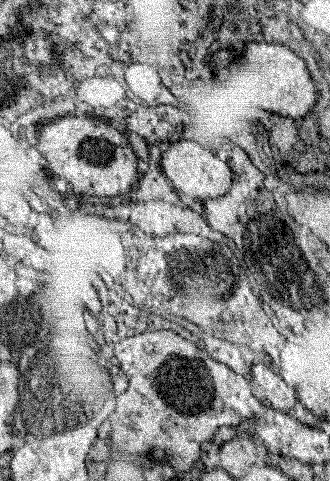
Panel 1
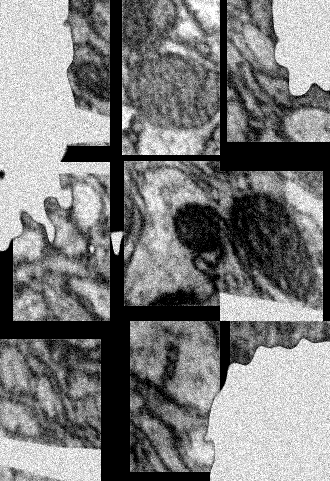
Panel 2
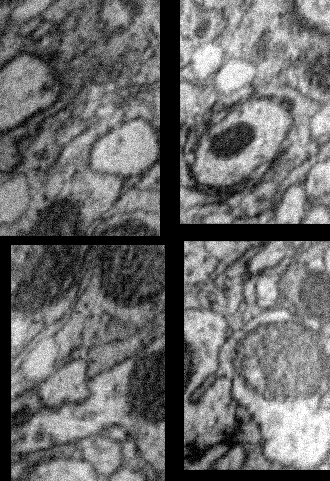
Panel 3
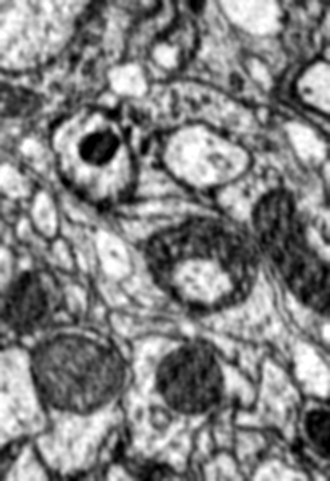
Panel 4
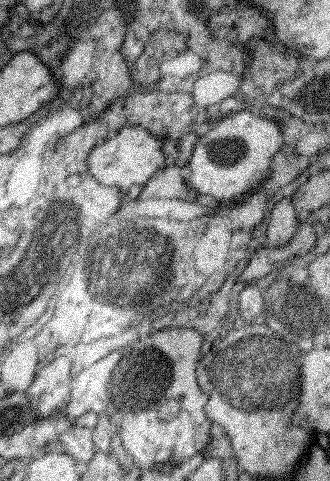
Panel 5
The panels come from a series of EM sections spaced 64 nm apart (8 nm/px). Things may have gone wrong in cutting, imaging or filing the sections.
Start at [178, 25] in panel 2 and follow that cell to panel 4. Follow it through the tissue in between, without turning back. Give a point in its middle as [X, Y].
[76, 297]

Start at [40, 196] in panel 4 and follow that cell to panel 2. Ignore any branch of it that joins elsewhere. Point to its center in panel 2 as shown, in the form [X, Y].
[50, 403]

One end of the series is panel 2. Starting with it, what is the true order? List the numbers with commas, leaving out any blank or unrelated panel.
2, 1, 3, 5, 4

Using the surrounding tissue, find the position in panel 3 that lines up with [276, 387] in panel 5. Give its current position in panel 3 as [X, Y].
[298, 368]

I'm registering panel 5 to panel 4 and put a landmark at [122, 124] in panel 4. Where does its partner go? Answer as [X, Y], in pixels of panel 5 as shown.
[200, 130]

